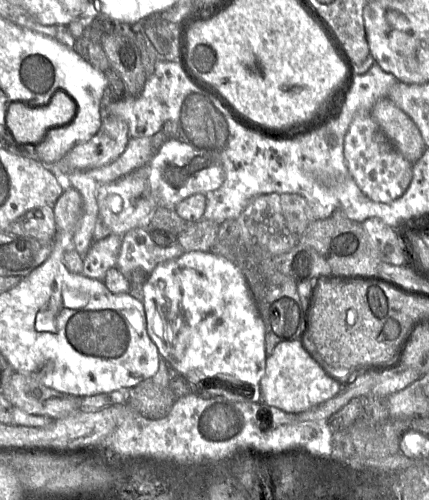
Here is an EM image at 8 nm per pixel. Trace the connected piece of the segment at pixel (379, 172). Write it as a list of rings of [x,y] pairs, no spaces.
[[[357,114],[353,118],[343,152],[349,174],[370,199],[390,203],[407,191],[412,180],[412,164],[394,147],[371,114]]]

